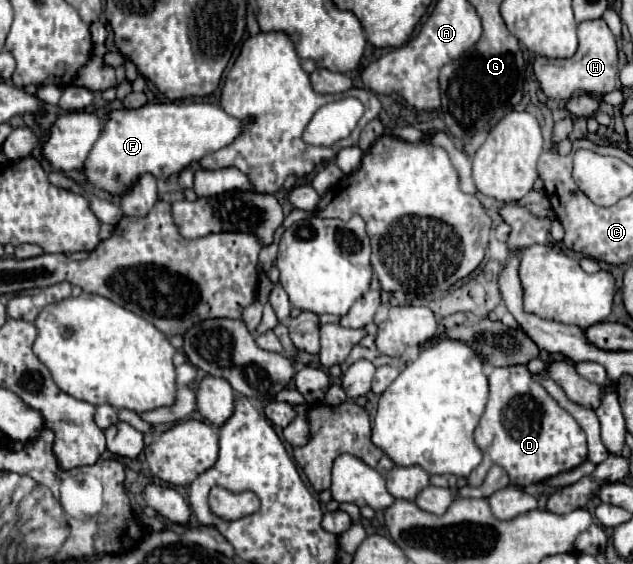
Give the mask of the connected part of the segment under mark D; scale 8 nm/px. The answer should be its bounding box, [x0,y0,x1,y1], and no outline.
[467,365,587,487]

